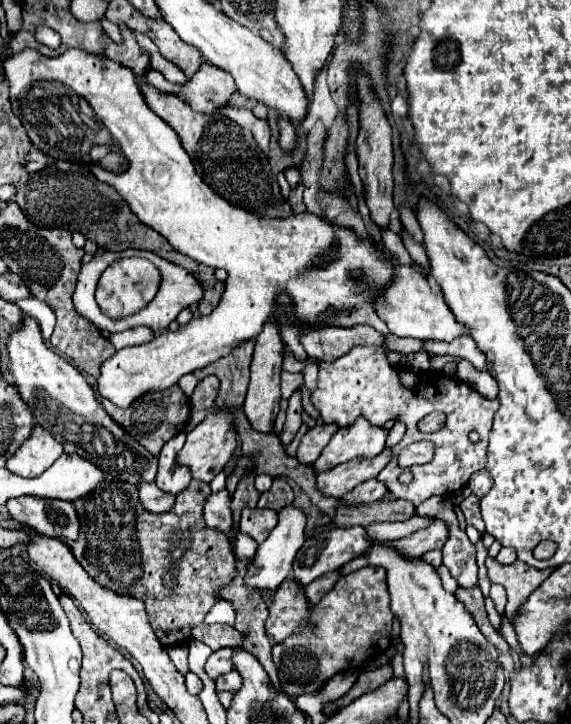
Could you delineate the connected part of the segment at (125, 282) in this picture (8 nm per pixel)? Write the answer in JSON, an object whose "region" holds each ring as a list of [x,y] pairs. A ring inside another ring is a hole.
{"region":[[[140,257],[122,258],[108,266],[100,276],[96,302],[100,310],[110,318],[126,318],[130,314],[140,312],[156,296],[158,284],[160,284],[160,272],[152,262]]]}

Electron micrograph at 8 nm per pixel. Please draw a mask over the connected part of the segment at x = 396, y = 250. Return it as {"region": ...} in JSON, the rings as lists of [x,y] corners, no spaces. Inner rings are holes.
{"region":[[[380,229],[382,240],[385,248],[390,251],[398,264],[411,265],[413,260],[408,254],[402,239],[389,229]]]}

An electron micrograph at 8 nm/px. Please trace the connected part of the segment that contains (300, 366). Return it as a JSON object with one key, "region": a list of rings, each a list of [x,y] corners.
{"region":[[[284,347],[285,357],[282,364],[282,371],[302,372],[307,364],[320,364],[321,361],[309,357],[306,361],[298,361],[288,347]]]}

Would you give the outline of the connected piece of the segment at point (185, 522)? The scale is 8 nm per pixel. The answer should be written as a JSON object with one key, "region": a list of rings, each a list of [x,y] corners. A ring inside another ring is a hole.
{"region":[[[104,478],[98,488],[88,494],[84,500],[76,500],[74,506],[80,512],[80,536],[76,542],[64,540],[70,544],[76,560],[82,564],[82,568],[104,588],[110,588],[116,594],[128,594],[146,604],[146,612],[150,618],[150,624],[160,640],[162,646],[178,646],[178,644],[190,644],[192,640],[192,628],[204,622],[210,608],[220,600],[218,592],[226,588],[236,578],[236,558],[232,554],[230,542],[224,534],[206,528],[204,522],[204,498],[210,494],[210,486],[192,480],[190,486],[178,494],[174,510],[152,514],[146,512],[136,496],[136,486],[112,478]]]}

